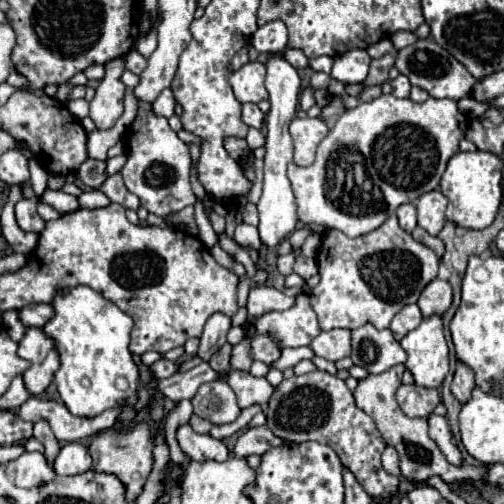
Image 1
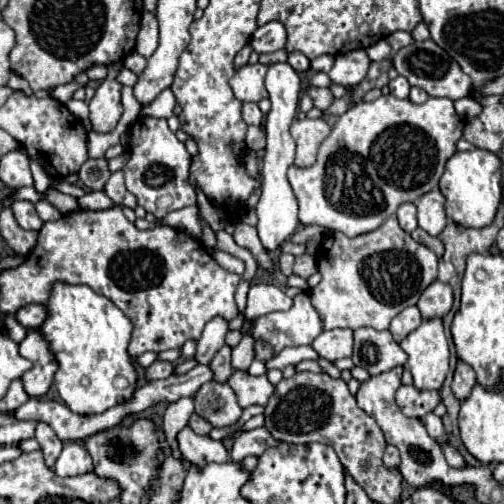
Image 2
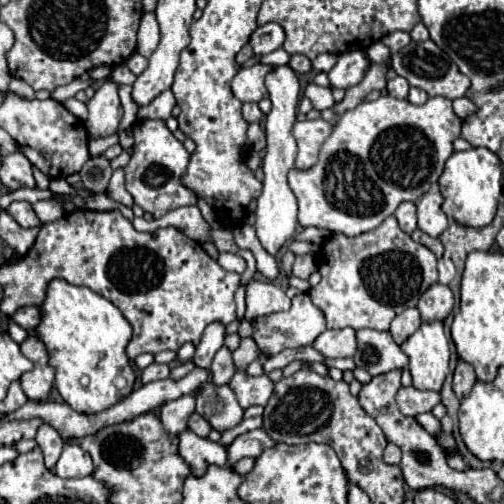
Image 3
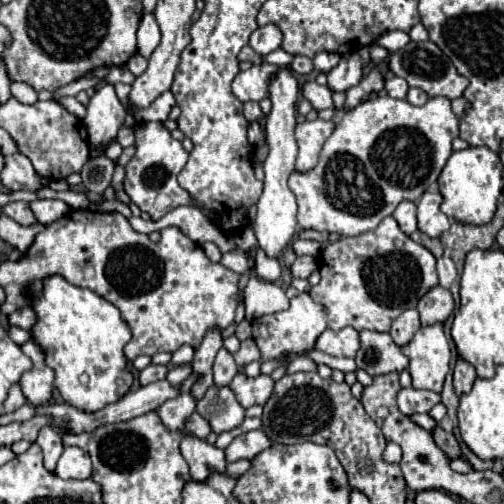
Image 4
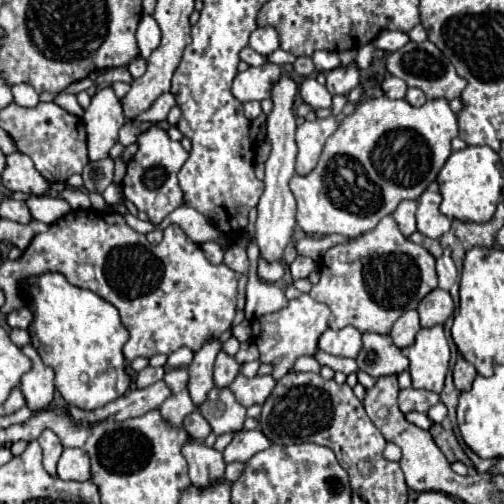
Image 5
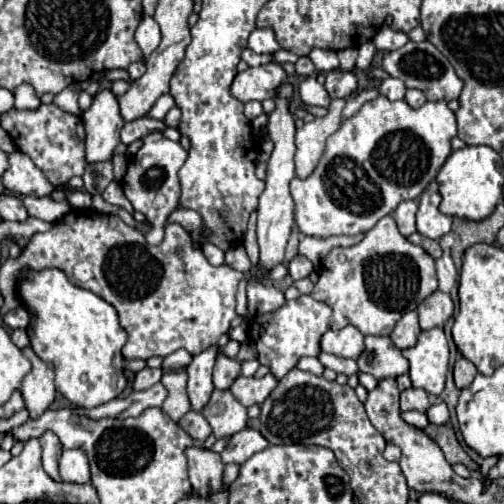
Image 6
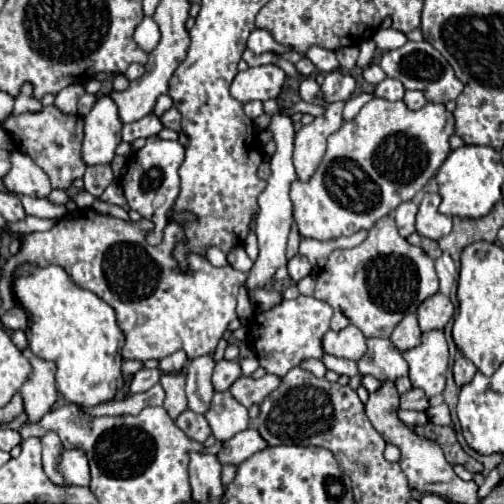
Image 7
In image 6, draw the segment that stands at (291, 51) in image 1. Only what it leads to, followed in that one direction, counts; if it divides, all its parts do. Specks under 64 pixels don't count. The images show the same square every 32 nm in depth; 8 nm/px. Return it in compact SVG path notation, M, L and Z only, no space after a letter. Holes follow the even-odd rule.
M302 56L302 58L298 58L298 62L294 64L294 68L296 68L296 74L300 74L300 76L310 76L310 74L314 74L314 64L312 64L312 60L308 58L308 56Z

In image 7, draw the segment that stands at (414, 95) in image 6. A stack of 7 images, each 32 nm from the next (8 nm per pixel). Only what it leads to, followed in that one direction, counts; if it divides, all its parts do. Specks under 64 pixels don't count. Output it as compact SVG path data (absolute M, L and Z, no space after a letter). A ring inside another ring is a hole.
M408 90L406 96L404 96L404 102L406 102L408 108L420 110L420 108L426 104L426 98L424 98L424 94L418 92L418 90Z

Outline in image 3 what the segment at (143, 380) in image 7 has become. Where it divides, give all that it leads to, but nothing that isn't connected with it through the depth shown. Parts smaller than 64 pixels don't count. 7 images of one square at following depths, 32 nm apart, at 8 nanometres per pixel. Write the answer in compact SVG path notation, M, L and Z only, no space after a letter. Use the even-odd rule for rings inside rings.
M150 364L144 372L142 372L142 382L148 384L152 380L162 380L162 378L168 378L170 376L170 366L168 364Z

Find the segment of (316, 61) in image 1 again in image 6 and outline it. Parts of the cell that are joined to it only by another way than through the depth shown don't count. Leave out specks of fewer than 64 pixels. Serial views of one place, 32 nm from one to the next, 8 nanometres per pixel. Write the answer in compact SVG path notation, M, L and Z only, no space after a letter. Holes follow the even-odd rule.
M314 48L310 52L310 60L314 62L314 66L316 66L318 72L330 72L330 70L336 70L338 68L338 56L336 56L334 50Z

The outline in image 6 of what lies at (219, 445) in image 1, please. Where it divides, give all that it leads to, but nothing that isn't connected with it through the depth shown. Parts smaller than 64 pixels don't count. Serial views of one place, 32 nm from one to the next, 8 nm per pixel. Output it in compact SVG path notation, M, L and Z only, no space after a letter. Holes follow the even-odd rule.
M204 446L186 448L190 484L198 496L206 496L208 492L216 492L222 488L222 472L224 462L218 452L212 452Z

